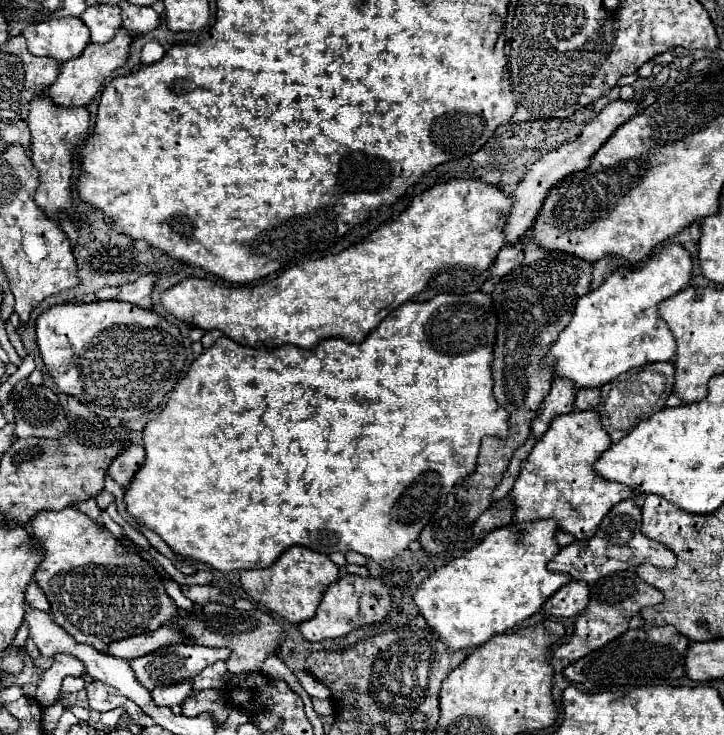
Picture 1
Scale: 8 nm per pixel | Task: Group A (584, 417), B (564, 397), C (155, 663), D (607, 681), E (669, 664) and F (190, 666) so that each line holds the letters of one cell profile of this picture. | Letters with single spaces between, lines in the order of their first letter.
A
B
C F
D E

